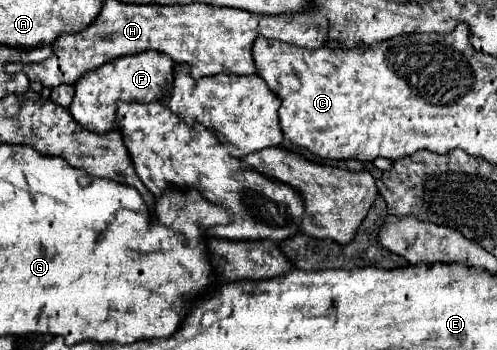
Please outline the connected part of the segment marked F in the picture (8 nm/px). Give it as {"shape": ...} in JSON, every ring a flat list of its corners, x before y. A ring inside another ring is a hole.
{"shape":[[142,52,132,56,122,56,90,70,80,76,74,84,74,100,70,104,72,118,92,132,116,130,116,108,118,102,154,102,160,100,164,90,170,88,174,62,162,52]]}

